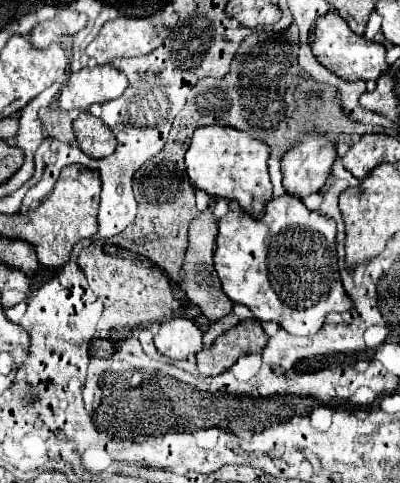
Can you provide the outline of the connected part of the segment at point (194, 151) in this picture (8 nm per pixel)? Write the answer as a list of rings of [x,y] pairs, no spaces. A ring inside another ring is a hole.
[[[200,126],[196,128],[190,148],[186,152],[186,172],[196,188],[206,190],[210,196],[238,200],[240,206],[254,214],[254,202],[266,204],[272,194],[272,184],[268,176],[268,144],[228,126]]]

